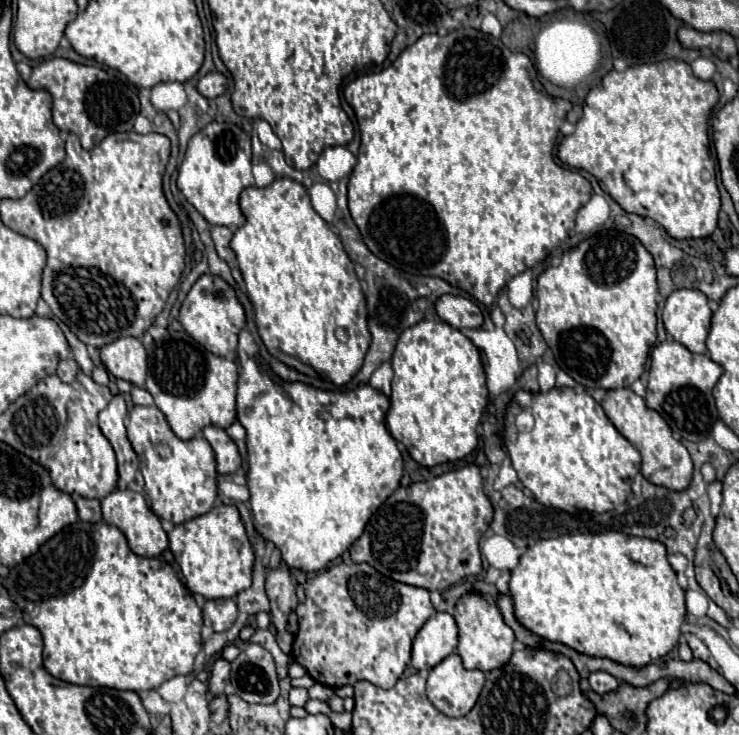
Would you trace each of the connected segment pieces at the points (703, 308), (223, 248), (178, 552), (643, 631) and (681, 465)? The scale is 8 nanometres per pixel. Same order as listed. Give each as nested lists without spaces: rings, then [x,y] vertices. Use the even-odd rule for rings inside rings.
[[[694,289],[672,291],[662,309],[662,321],[668,335],[692,353],[706,353],[710,319],[712,311],[706,295]]]
[[[210,227],[218,257],[224,261],[232,261],[234,259],[234,251],[230,249],[230,239],[232,239],[232,231],[228,227]]]
[[[216,505],[212,511],[190,519],[186,523],[176,525],[168,533],[170,541],[170,551],[180,565],[182,577],[186,581],[186,587],[194,595],[202,595],[204,599],[226,599],[226,597],[236,597],[240,591],[248,589],[252,585],[252,565],[254,565],[254,553],[248,543],[244,525],[240,521],[240,513],[234,505]]]
[[[575,533],[560,535],[560,537],[550,539],[540,539],[536,545],[528,547],[526,553],[520,557],[516,569],[512,571],[510,577],[510,597],[514,601],[514,615],[518,619],[520,625],[524,625],[528,631],[532,631],[534,635],[548,639],[548,641],[556,641],[556,643],[564,643],[568,647],[572,647],[574,651],[580,651],[582,655],[592,655],[592,657],[606,657],[612,659],[614,663],[620,665],[630,665],[630,667],[644,667],[652,661],[656,661],[658,657],[664,657],[676,643],[680,637],[680,625],[684,623],[684,589],[680,591],[680,585],[676,583],[676,573],[670,567],[668,559],[666,559],[666,547],[660,541],[652,541],[646,537],[628,537],[622,533]]]
[[[614,389],[602,401],[602,407],[614,427],[640,451],[642,455],[642,475],[656,483],[658,487],[668,487],[670,491],[684,491],[692,481],[692,459],[688,449],[672,437],[668,423],[654,411],[648,409],[644,399],[638,397],[632,389]]]

